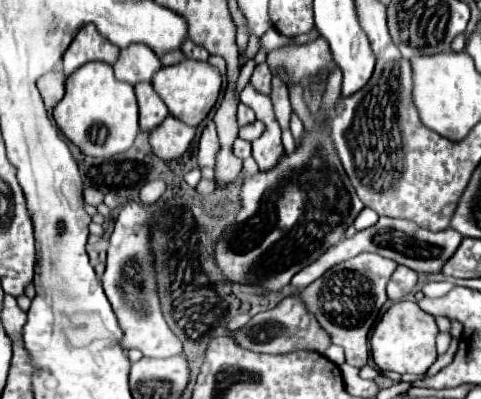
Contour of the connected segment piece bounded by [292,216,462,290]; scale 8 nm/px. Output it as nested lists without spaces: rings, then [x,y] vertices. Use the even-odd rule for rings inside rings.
[[[382,216],[374,226],[362,230],[362,232],[356,232],[352,238],[344,238],[340,244],[332,246],[324,256],[320,256],[314,264],[306,266],[304,270],[300,270],[294,278],[292,278],[292,284],[296,288],[306,288],[308,284],[312,284],[316,278],[320,278],[326,270],[330,270],[334,264],[338,266],[340,262],[360,254],[360,252],[376,252],[384,258],[390,258],[394,260],[396,264],[404,264],[416,272],[426,272],[426,274],[436,274],[440,272],[442,264],[456,252],[456,248],[460,246],[462,242],[462,234],[456,232],[456,230],[444,230],[444,232],[432,232],[432,230],[426,230],[426,228],[420,228],[408,220],[396,220],[396,218],[386,218]]]

